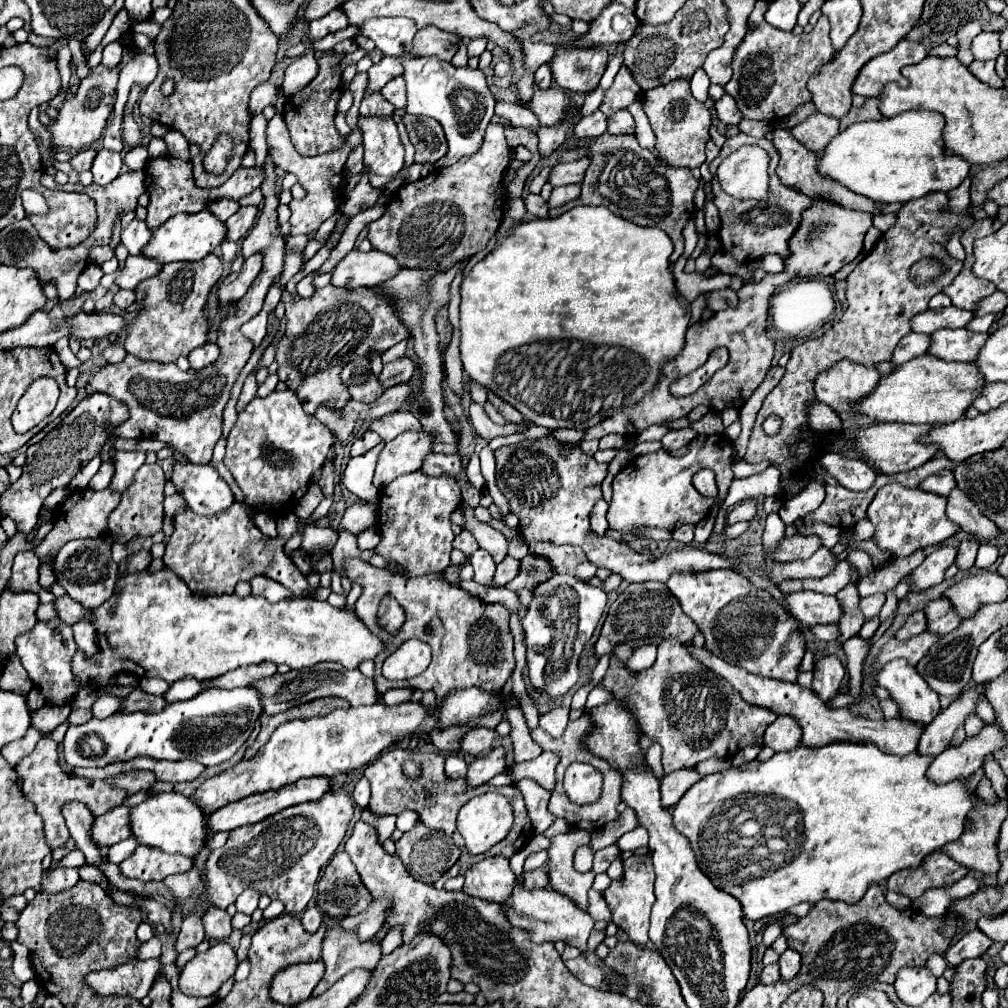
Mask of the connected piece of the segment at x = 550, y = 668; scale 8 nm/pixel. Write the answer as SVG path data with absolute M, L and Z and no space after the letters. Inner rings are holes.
M552 575L552 579L534 589L522 627L526 633L528 677L536 689L542 689L550 697L562 697L574 687L580 677L576 671L578 657L586 641L592 637L604 607L606 593L574 575Z

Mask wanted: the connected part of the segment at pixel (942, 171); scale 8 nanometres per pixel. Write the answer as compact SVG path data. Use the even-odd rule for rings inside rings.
M910 111L910 113L890 117L890 119L854 123L852 127L838 133L828 143L818 169L820 173L830 175L832 179L846 185L850 191L860 193L872 201L882 201L882 203L894 203L894 201L908 203L912 199L920 199L934 191L948 193L956 189L968 177L970 163L946 151L942 129L944 129L944 115L936 111Z

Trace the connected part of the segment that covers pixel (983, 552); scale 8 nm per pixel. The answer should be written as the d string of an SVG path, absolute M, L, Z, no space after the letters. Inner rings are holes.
M986 542L980 544L976 556L974 565L979 569L987 569L995 563L999 556L998 548Z

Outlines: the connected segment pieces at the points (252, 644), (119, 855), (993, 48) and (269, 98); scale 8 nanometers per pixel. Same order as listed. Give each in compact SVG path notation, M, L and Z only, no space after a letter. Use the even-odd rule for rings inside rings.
M162 569L154 575L142 571L118 581L116 595L94 611L94 627L98 633L98 653L92 659L86 659L84 653L78 651L72 659L72 671L76 673L80 687L86 687L92 679L98 685L108 685L110 677L124 671L136 673L138 677L160 677L168 683L188 675L196 679L212 679L236 667L262 661L272 661L276 665L286 663L290 669L306 669L322 661L338 661L348 669L356 669L362 661L374 659L380 651L384 651L384 641L372 635L364 621L348 607L338 609L328 601L316 601L310 597L294 597L280 603L270 603L264 597L254 595L244 599L238 599L236 595L208 597L190 591L188 585L170 569ZM114 601L118 607L116 613L110 615L110 605Z
M128 837L126 841L122 841L122 843L118 843L118 845L112 845L110 851L108 851L110 863L120 865L124 859L128 859L128 857L134 853L134 849L136 849L138 845L140 845L140 843L136 843L136 839L132 839L132 837Z
M984 31L972 41L972 53L974 59L988 61L988 59L998 59L1000 55L1000 33L998 31Z
M266 81L266 83L260 85L256 91L252 91L252 95L250 95L250 103L248 103L248 111L250 111L250 115L254 117L254 115L256 115L258 111L262 111L264 107L274 105L276 111L282 115L284 101L286 101L286 97L278 93L276 85L272 85L272 83Z

